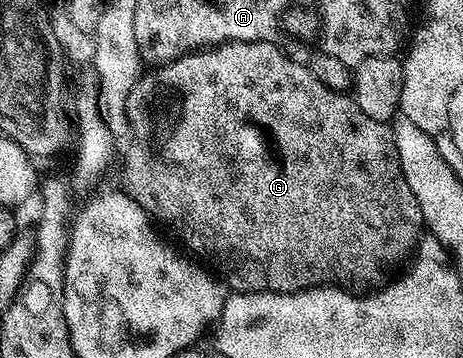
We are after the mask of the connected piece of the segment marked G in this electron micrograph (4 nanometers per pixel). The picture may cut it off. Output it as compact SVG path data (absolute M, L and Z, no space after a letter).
M225 42L222 46L214 46L206 50L184 54L178 60L168 62L167 65L159 67L155 72L148 72L152 74L145 73L140 81L134 84L134 88L126 100L126 112L128 113L130 123L130 141L127 143L127 145L129 144L128 155L124 158L123 189L157 223L165 222L193 250L191 253L197 259L205 258L205 260L200 260L207 263L213 271L218 272L219 277L233 291L241 294L296 294L299 290L311 290L317 286L335 286L360 296L365 292L383 290L389 282L393 281L405 269L406 263L415 255L416 248L420 245L420 239L426 230L422 208L418 208L418 200L414 196L414 192L410 192L410 184L406 184L406 180L402 176L402 164L398 160L398 148L394 144L394 132L392 131L391 125L366 116L366 112L362 112L362 108L358 108L355 97L338 90L326 88L326 84L322 84L322 80L314 77L311 69L305 63L303 66L300 62L303 61L289 56L280 47L269 42Z

